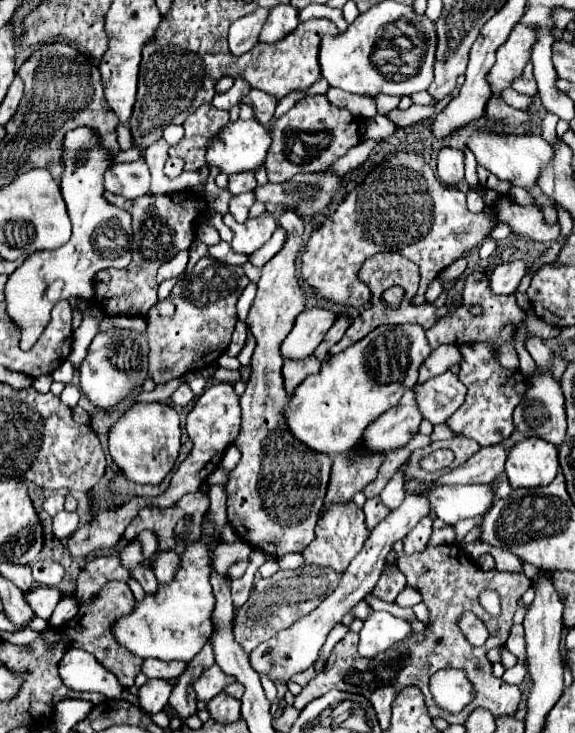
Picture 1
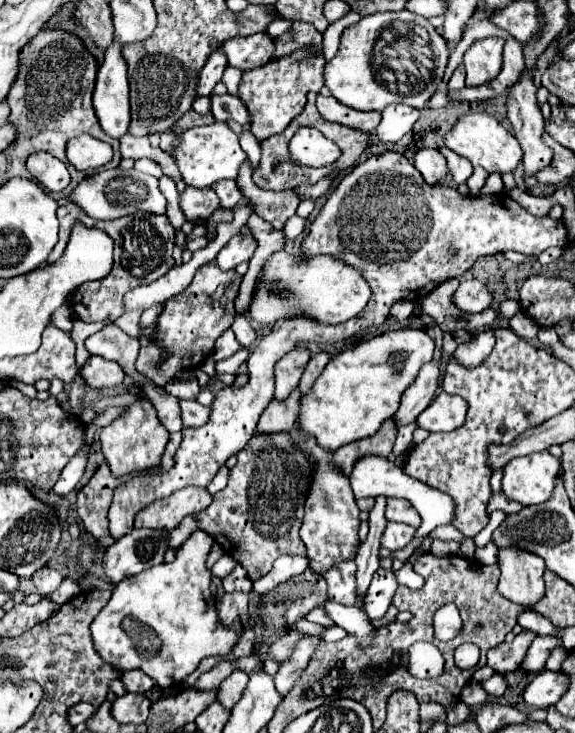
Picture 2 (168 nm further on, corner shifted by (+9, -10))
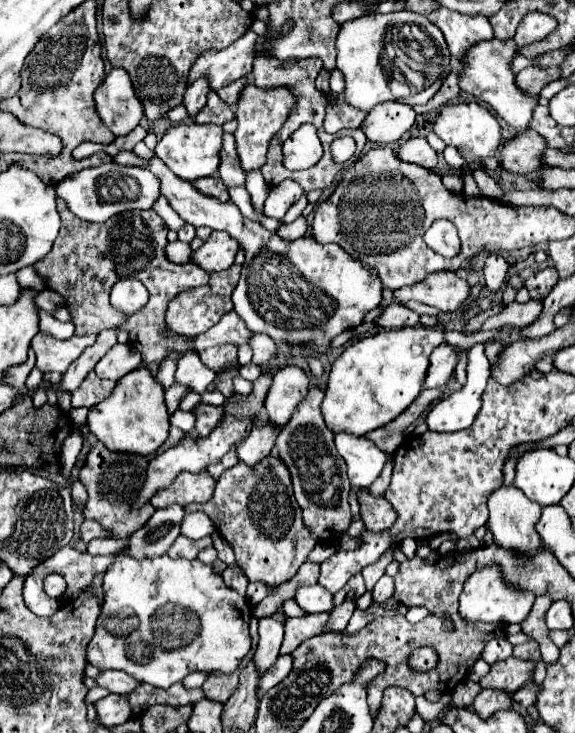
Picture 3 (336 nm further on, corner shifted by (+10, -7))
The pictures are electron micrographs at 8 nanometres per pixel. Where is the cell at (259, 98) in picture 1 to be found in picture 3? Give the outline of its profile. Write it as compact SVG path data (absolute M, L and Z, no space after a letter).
M208 93L208 103L204 105L204 109L194 117L196 123L216 123L216 125L224 125L228 121L234 119L232 109L214 93Z

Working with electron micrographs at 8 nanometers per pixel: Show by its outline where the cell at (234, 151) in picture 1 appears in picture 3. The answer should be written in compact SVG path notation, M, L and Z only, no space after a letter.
M178 123L170 127L156 145L158 159L164 161L172 173L186 181L196 181L200 177L210 177L218 173L220 167L220 147L222 147L222 127L220 125L198 125L198 123Z

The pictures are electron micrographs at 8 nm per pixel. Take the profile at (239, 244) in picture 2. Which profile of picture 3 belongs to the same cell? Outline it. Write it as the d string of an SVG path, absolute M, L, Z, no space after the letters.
M214 231L210 239L192 253L192 263L196 263L206 273L224 271L234 263L236 253L240 251L240 243L232 239L224 231Z

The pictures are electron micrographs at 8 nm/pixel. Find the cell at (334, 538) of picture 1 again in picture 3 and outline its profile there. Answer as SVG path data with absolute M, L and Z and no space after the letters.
M312 385L308 389L304 403L296 407L296 415L292 415L288 425L284 425L284 429L280 431L276 439L276 449L280 459L286 463L286 467L292 473L294 495L298 505L302 507L304 525L322 543L334 543L352 525L352 511L348 505L350 483L346 477L346 463L338 455L334 445L334 433L324 425L320 413L322 397L324 393L320 391L318 385Z

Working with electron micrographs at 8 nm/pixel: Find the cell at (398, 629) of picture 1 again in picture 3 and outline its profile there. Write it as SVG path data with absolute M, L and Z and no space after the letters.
M320 585L302 587L296 593L296 603L306 613L330 613L334 609L334 595Z

